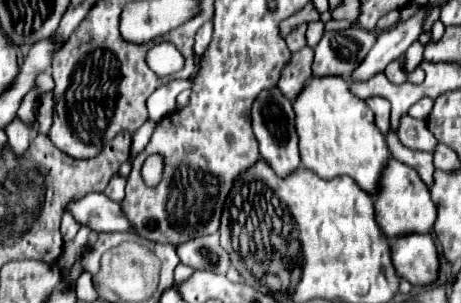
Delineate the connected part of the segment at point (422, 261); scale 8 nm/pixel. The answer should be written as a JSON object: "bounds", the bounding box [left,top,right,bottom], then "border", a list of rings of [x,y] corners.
{"bounds":[391,234,441,286],"border":[[[407,234],[391,246],[393,266],[397,274],[413,286],[429,286],[437,280],[441,256],[429,234]]]}

